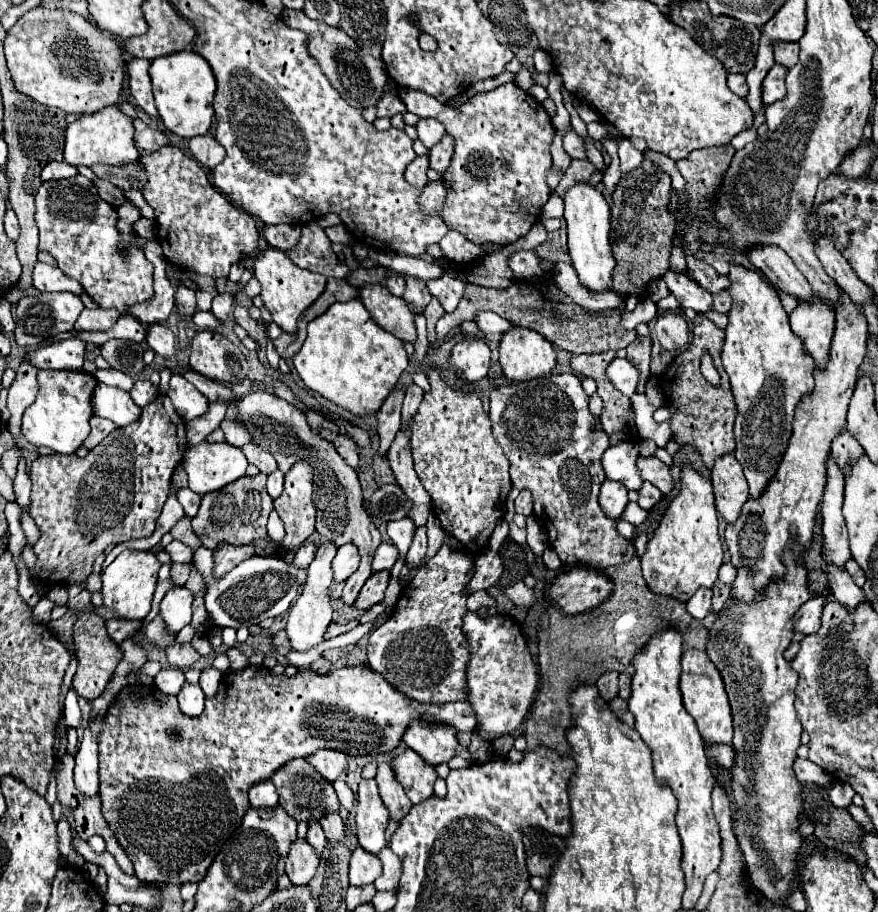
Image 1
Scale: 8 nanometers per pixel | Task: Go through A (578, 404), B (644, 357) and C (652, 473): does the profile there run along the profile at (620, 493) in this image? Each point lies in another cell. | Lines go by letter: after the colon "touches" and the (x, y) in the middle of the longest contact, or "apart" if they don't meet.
A: touches (600, 505)
B: apart
C: apart

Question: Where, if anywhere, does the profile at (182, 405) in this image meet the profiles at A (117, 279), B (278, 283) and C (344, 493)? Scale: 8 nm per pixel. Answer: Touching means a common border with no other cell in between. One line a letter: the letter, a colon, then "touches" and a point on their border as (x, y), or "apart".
A: apart
B: apart
C: touches (195, 386)

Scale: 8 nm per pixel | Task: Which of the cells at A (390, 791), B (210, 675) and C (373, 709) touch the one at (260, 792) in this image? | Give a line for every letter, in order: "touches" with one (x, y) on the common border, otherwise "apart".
A: apart
B: apart
C: touches (250, 789)

